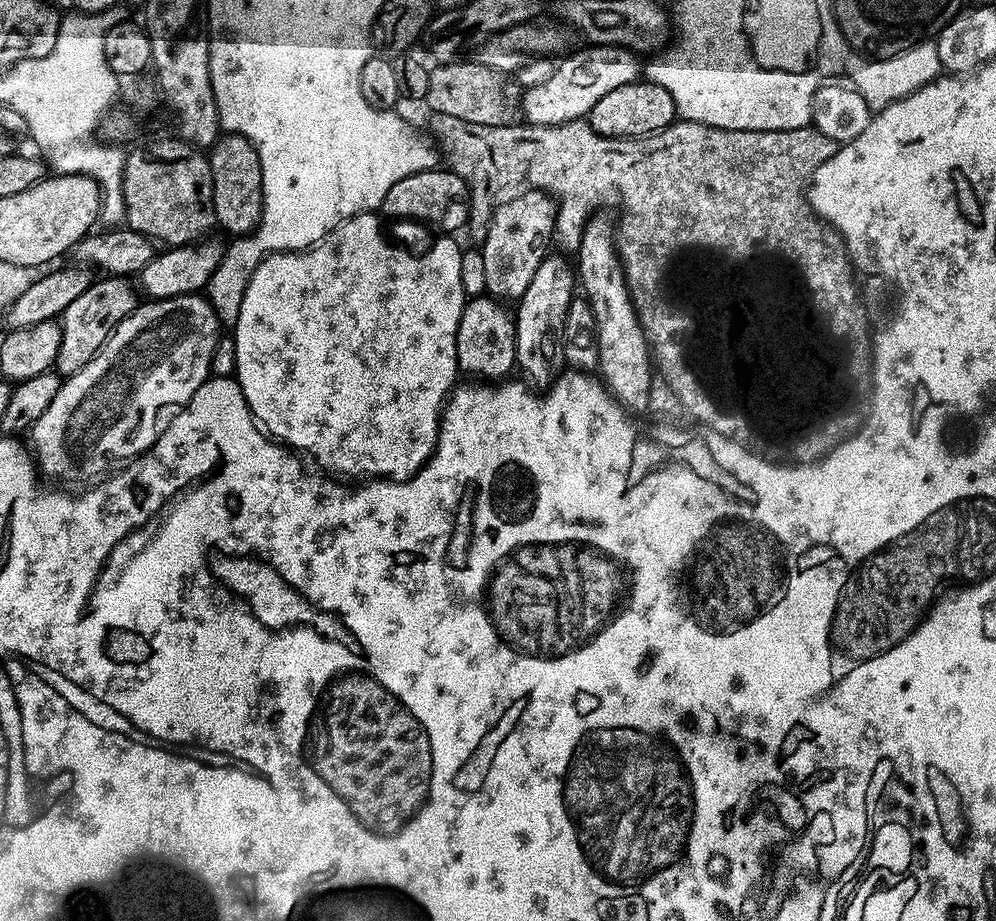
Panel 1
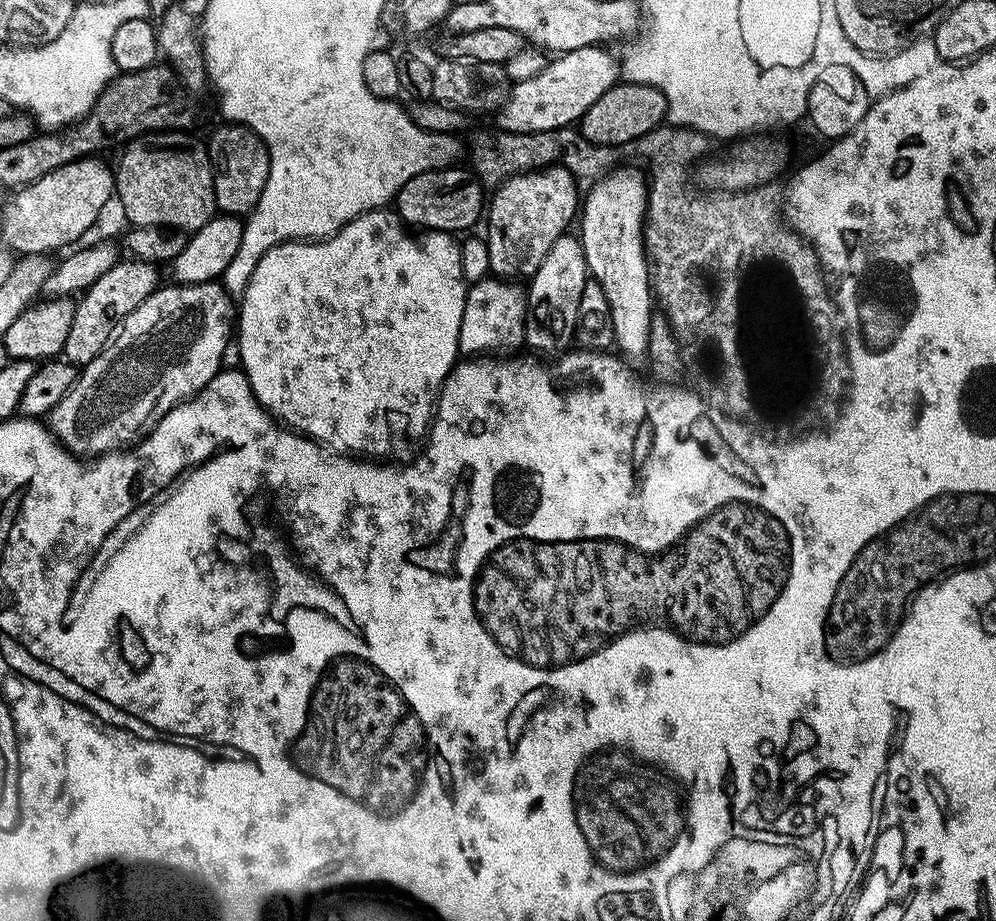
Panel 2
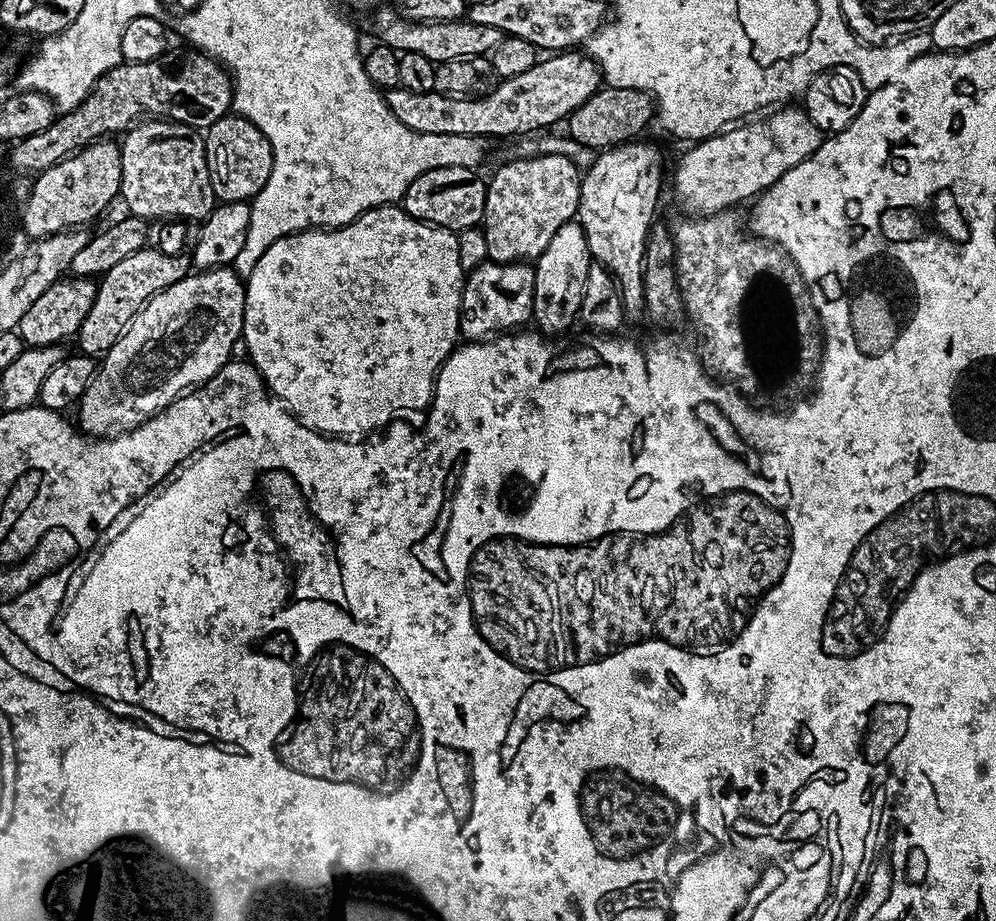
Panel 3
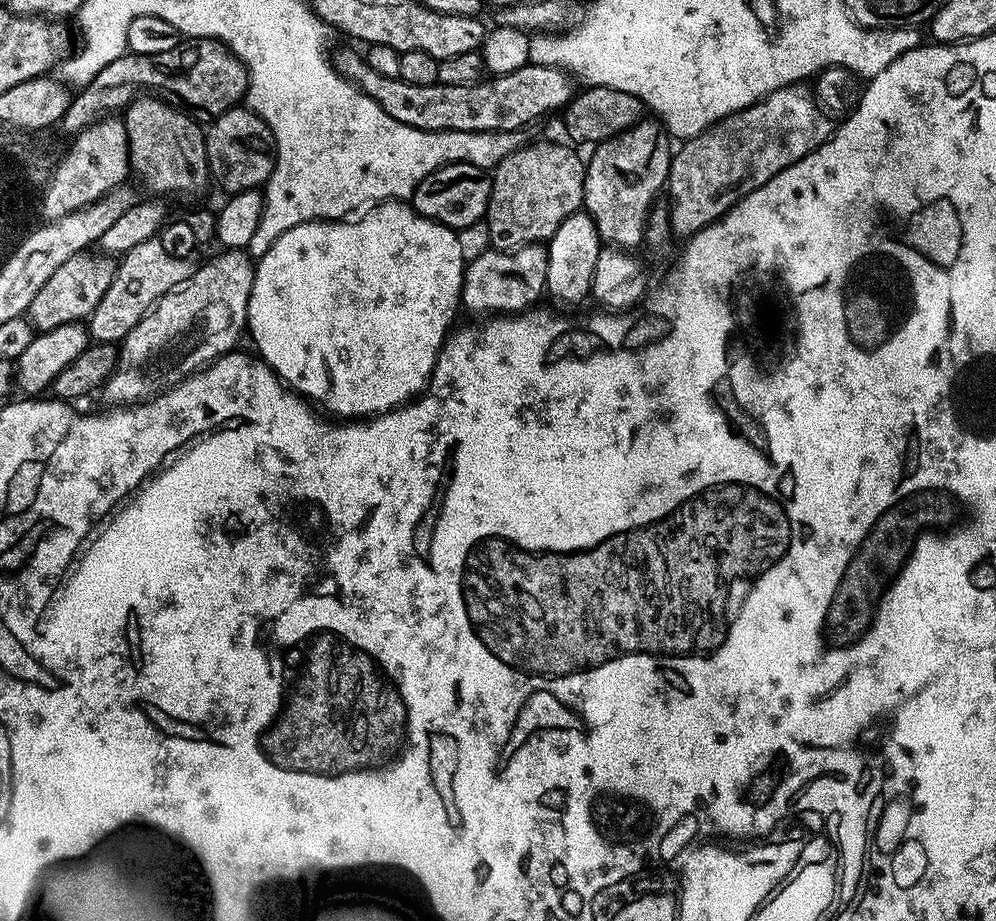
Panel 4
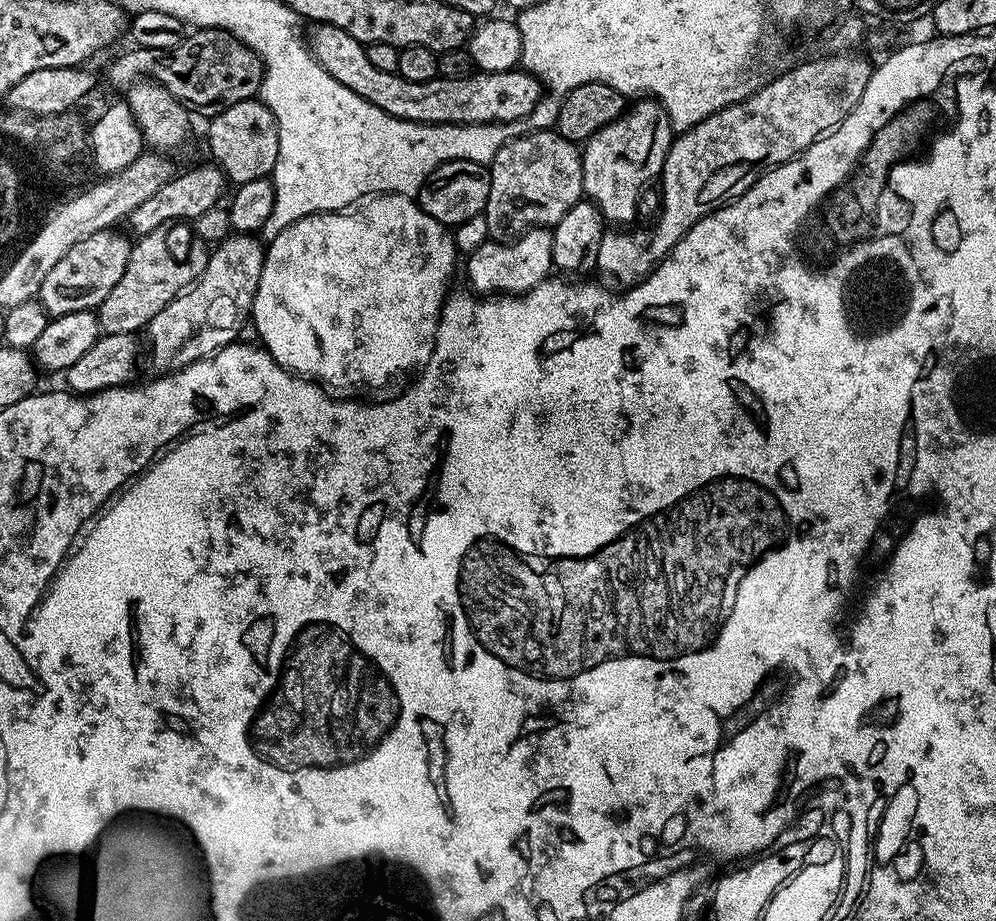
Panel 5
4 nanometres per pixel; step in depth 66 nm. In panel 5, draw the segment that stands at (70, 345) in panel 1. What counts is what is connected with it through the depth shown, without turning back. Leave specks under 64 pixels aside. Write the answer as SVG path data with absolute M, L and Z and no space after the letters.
M164 228L139 237L133 243L130 262L126 262L126 274L118 278L118 286L106 294L100 304L100 330L104 334L136 334L147 329L150 318L162 310L180 292L183 292L192 281L204 273L208 264L209 249L203 243L193 243L190 254L181 257L168 249L168 236Z

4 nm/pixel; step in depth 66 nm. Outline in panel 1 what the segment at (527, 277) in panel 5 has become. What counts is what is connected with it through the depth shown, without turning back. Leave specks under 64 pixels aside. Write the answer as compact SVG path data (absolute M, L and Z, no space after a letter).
M483 294L471 297L462 310L462 318L458 322L456 335L456 366L461 373L469 372L469 377L479 378L484 382L500 382L509 375L511 368L517 367L516 362L516 317L507 303L492 299Z

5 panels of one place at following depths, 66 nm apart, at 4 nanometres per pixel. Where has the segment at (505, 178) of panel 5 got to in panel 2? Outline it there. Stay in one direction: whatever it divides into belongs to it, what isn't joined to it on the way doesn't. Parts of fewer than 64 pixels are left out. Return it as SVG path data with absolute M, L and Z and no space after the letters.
M548 166L543 170L517 172L509 176L491 193L486 204L486 220L488 216L488 234L486 241L489 248L489 273L501 280L513 282L523 281L532 277L538 270L542 258L546 258L546 250L558 242L558 238L569 231L568 223L575 221L578 216L578 196L576 200L577 181L563 167Z

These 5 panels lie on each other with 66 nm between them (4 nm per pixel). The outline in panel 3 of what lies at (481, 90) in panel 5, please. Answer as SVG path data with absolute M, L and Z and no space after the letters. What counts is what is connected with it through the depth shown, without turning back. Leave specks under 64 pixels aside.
M565 50L555 54L545 55L530 70L523 74L505 76L497 83L496 87L486 96L447 96L445 92L427 92L426 94L414 94L414 90L405 88L387 89L386 99L394 118L410 130L418 130L418 134L450 134L451 136L516 136L524 138L529 134L548 130L551 124L567 121L568 115L586 98L590 98L602 86L602 73L600 67L592 60L592 57L580 50Z

